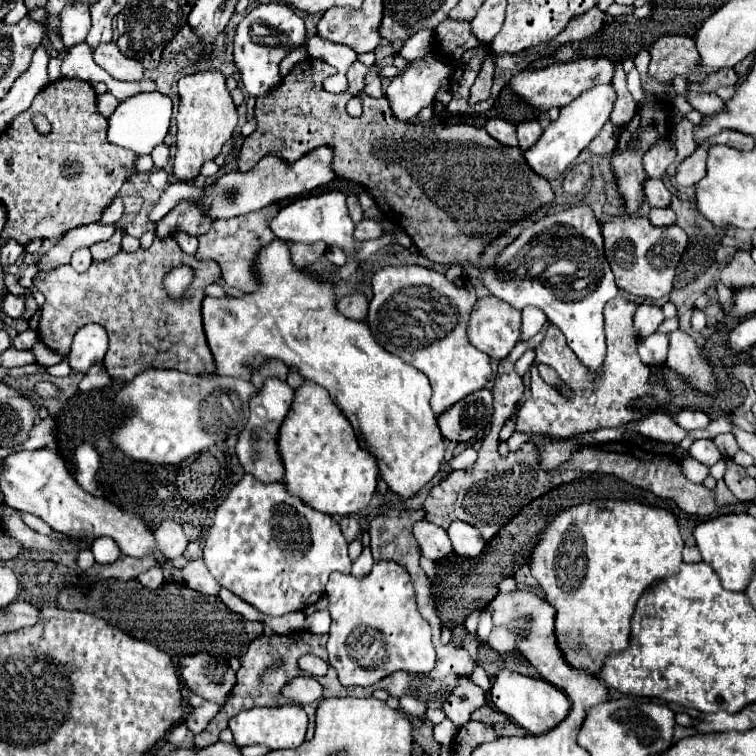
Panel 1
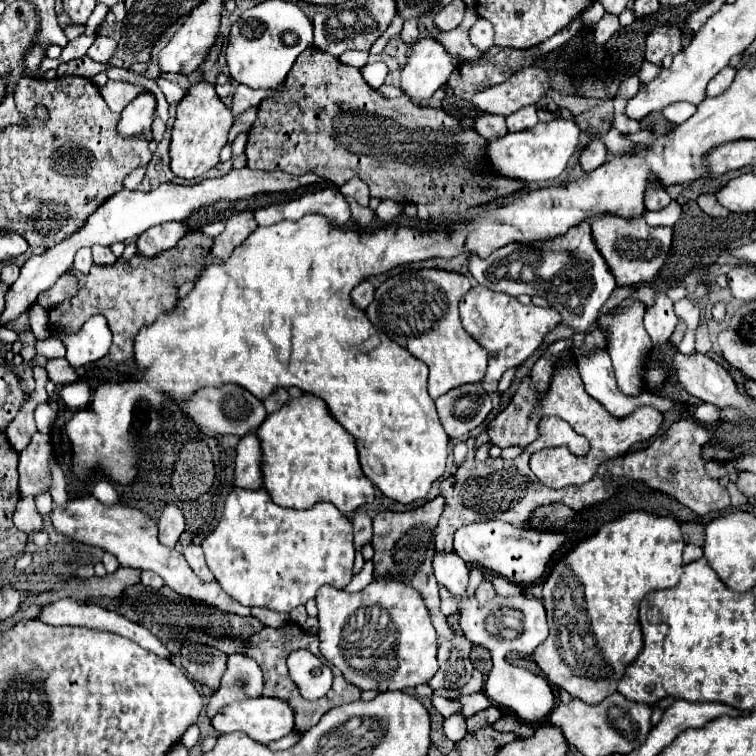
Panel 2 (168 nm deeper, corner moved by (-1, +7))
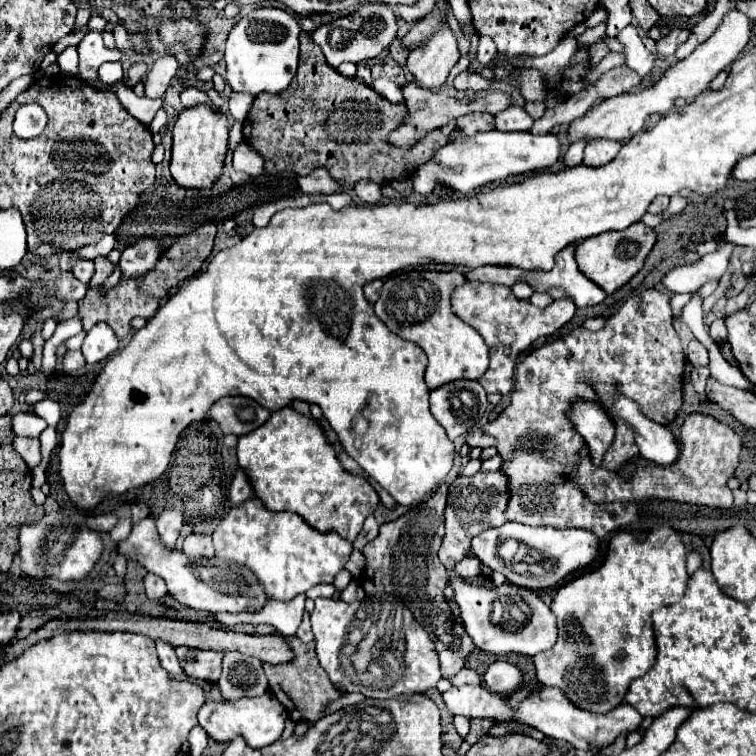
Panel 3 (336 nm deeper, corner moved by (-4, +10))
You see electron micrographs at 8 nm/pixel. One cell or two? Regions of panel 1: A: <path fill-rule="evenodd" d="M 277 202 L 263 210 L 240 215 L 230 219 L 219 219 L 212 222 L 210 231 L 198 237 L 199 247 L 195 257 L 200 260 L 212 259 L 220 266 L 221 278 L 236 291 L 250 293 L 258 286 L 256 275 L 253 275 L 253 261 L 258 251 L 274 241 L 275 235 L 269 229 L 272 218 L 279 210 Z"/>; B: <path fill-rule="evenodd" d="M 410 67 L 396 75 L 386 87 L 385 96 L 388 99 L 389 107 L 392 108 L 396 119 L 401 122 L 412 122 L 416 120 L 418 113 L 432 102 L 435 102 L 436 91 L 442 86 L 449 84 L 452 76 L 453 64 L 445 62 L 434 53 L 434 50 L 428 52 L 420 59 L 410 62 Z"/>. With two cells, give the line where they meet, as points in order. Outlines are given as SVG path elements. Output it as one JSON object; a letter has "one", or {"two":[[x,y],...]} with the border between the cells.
{"A":"one","B":"one"}

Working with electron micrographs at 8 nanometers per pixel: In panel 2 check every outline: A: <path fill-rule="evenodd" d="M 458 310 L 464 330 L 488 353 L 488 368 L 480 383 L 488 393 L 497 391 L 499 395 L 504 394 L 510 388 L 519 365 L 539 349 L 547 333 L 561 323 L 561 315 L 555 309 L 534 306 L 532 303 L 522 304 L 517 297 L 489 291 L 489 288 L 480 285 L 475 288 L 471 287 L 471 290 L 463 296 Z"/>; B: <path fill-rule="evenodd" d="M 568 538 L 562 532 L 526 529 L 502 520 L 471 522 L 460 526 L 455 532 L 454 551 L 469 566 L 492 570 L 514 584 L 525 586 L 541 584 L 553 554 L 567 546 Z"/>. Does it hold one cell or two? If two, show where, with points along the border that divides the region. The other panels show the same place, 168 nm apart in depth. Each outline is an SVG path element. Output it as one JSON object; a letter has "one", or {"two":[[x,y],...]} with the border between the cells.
{"A":{"two":[[518,366],[510,367],[500,376],[496,384],[497,390]]},"B":"one"}

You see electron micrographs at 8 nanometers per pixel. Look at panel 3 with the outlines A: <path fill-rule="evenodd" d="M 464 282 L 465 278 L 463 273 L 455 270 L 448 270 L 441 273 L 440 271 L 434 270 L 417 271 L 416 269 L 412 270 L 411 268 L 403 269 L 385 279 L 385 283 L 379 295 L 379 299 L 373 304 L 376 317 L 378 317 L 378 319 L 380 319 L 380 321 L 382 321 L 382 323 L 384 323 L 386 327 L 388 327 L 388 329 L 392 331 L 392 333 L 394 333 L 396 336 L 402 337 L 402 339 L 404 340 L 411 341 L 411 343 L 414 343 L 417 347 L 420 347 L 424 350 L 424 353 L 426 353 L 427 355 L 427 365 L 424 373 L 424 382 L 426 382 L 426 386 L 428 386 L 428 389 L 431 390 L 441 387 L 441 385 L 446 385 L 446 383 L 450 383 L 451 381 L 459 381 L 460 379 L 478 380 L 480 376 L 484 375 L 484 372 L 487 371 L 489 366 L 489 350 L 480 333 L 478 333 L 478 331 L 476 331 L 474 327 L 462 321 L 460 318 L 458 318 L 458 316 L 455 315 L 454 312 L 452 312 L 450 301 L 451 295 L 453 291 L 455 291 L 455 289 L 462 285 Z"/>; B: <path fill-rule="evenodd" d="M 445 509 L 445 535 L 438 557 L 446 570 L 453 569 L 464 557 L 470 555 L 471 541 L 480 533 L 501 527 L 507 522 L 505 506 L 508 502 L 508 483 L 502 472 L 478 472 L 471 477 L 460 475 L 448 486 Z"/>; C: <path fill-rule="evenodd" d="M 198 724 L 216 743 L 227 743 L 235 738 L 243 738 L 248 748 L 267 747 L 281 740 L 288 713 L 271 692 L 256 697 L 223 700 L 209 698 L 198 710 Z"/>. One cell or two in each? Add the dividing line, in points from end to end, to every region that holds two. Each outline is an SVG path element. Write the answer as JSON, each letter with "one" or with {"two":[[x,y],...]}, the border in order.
{"A":"one","B":"one","C":"one"}

